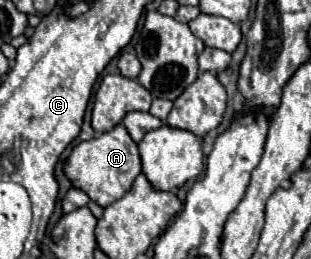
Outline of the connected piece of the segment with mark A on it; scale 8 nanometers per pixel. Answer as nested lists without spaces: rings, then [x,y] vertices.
[[[118,124],[110,132],[98,134],[96,138],[88,140],[88,142],[80,142],[72,150],[70,158],[66,160],[64,170],[76,188],[80,188],[82,192],[86,192],[90,196],[90,200],[94,200],[102,208],[106,208],[108,204],[112,204],[114,200],[124,196],[124,192],[128,192],[128,188],[132,186],[134,178],[140,174],[138,146],[130,138],[128,130],[122,124]]]

